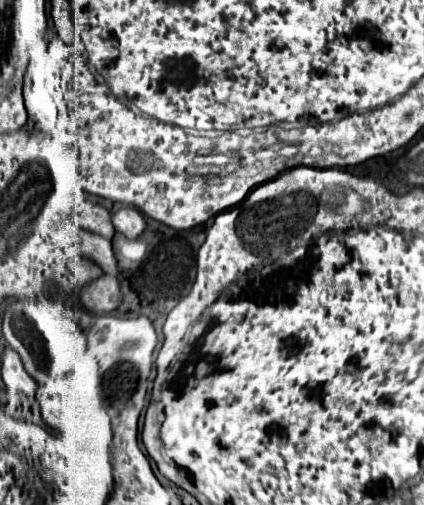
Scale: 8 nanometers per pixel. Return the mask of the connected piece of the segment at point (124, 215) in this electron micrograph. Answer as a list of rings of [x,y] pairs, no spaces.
[[[124,207],[124,209],[116,211],[112,215],[112,223],[114,223],[116,231],[126,235],[128,239],[138,239],[142,235],[142,231],[146,229],[144,215],[134,207]]]

